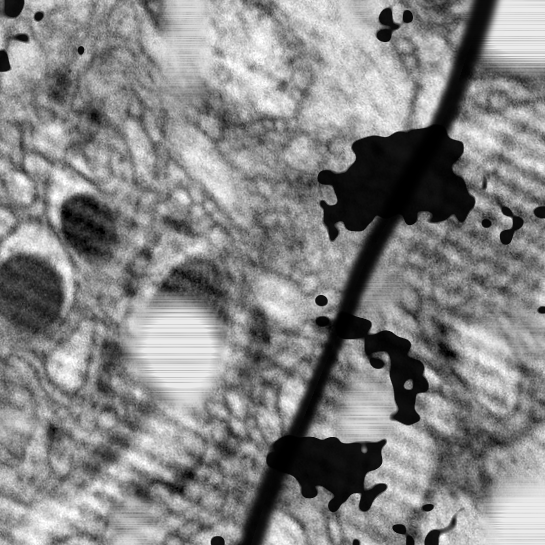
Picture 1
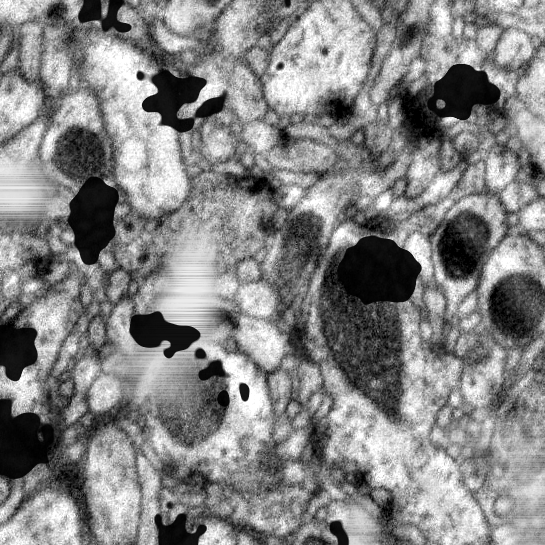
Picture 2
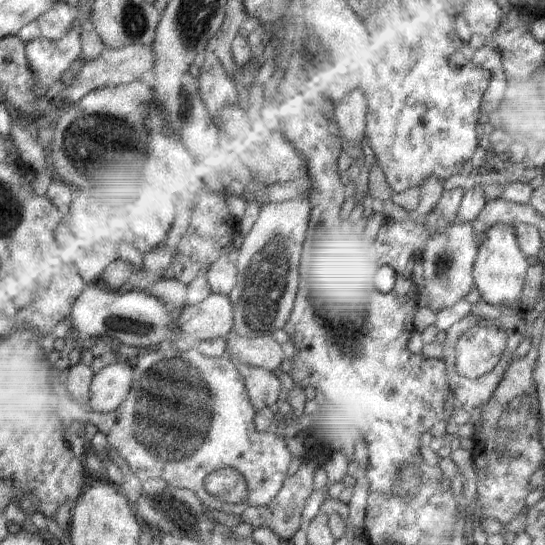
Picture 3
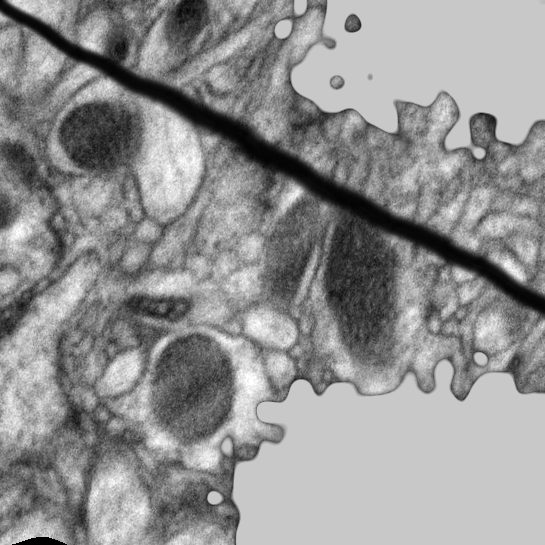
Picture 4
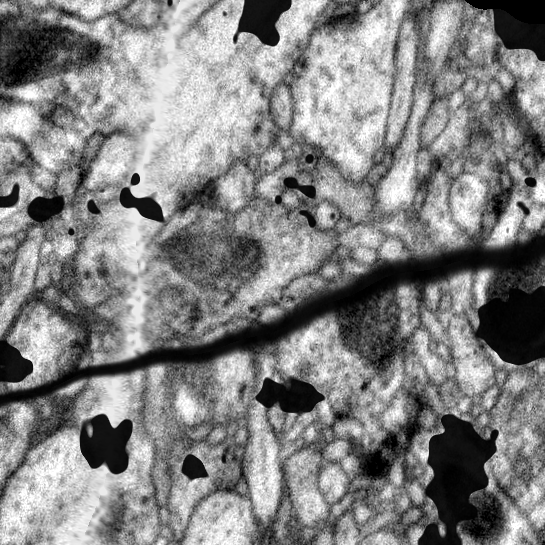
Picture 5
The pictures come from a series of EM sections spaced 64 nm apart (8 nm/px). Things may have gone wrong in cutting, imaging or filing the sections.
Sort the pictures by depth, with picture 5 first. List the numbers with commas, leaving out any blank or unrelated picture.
5, 1, 2, 4, 3

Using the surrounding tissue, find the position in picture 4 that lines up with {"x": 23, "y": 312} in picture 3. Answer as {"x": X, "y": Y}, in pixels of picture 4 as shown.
{"x": 38, "y": 300}

